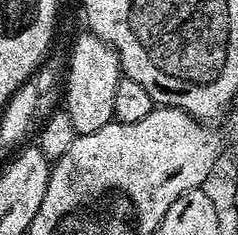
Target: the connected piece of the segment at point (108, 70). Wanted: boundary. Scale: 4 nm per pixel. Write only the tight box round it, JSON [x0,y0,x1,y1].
[63,32,123,135]

